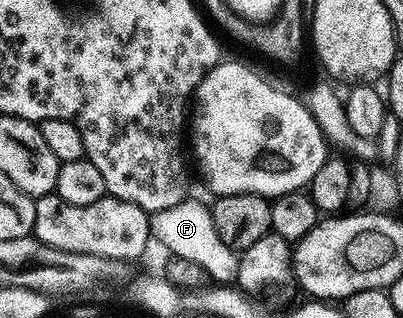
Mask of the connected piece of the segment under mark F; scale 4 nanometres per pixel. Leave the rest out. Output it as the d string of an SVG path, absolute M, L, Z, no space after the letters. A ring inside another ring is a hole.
M185 199L177 205L171 205L151 214L150 233L169 249L171 256L193 260L205 269L209 278L216 283L235 282L236 272L240 266L237 250L228 249L222 239L218 239L218 231L214 231L212 211L207 204Z

